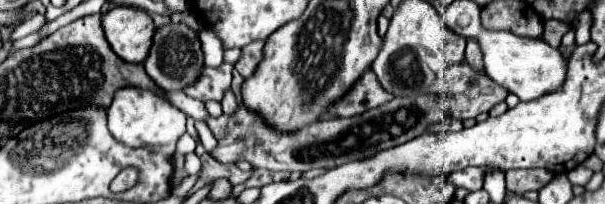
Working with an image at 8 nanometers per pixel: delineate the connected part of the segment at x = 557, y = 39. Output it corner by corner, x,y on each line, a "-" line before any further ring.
549,19
549,21
545,21
545,33
543,33
543,37
545,37
545,41
547,41
551,47
559,49
559,47
561,47
561,39
563,39
563,35
567,33
567,29
569,29
567,23
557,21
557,19

